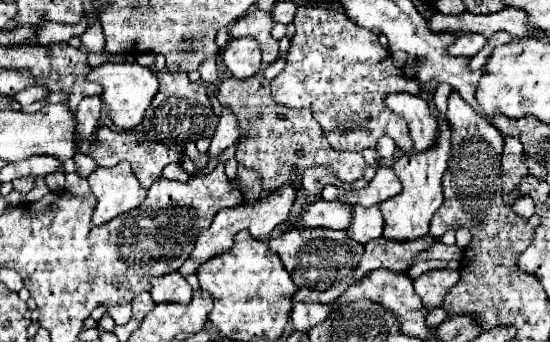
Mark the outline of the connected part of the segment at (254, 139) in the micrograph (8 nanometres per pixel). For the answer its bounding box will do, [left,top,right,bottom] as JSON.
[218,76,366,188]

